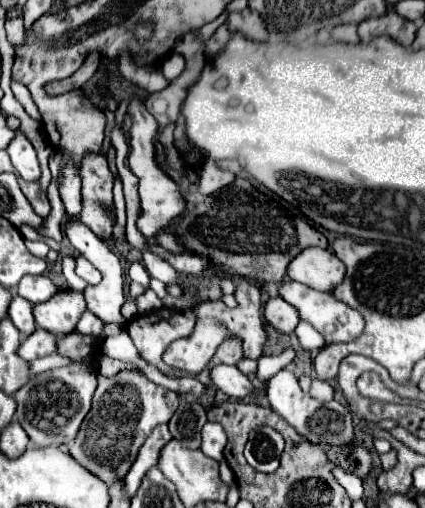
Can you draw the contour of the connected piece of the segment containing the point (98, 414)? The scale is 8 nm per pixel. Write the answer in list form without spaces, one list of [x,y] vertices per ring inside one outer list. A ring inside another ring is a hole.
[[[125,371],[115,377],[99,375],[97,379],[99,387],[93,395],[93,407],[83,419],[69,451],[81,467],[99,477],[103,483],[113,485],[127,475],[137,451],[151,435],[153,427],[159,423],[169,423],[179,407],[179,397],[173,391],[155,385],[139,371]]]

